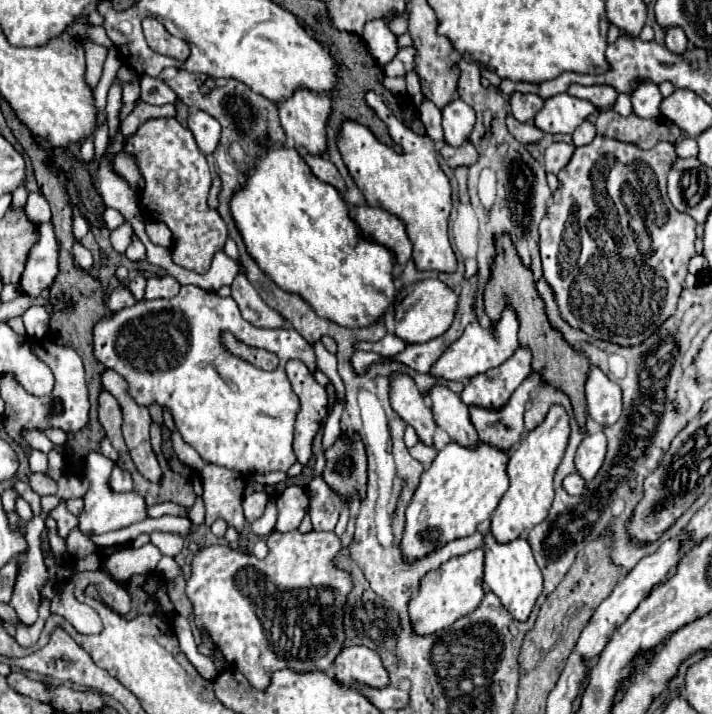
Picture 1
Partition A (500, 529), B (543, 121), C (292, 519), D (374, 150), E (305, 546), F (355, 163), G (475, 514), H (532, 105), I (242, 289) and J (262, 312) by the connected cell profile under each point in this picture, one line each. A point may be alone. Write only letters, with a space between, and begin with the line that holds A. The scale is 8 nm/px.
A
B
C
D F
E
G
H
I J

